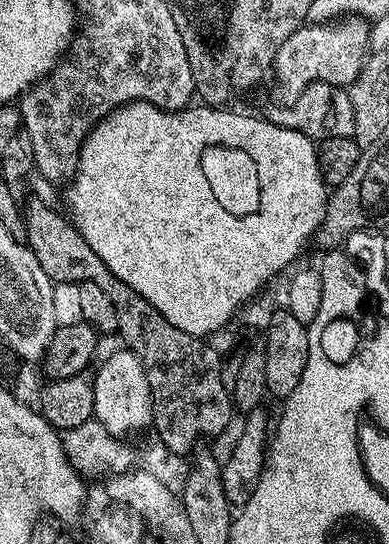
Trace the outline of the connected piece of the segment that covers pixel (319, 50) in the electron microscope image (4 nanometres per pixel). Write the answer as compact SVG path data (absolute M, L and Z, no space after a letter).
M361 16L335 19L327 23L307 23L295 30L280 46L274 59L272 76L278 79L278 88L293 98L302 93L309 84L328 82L339 86L354 83L368 59L371 25Z

